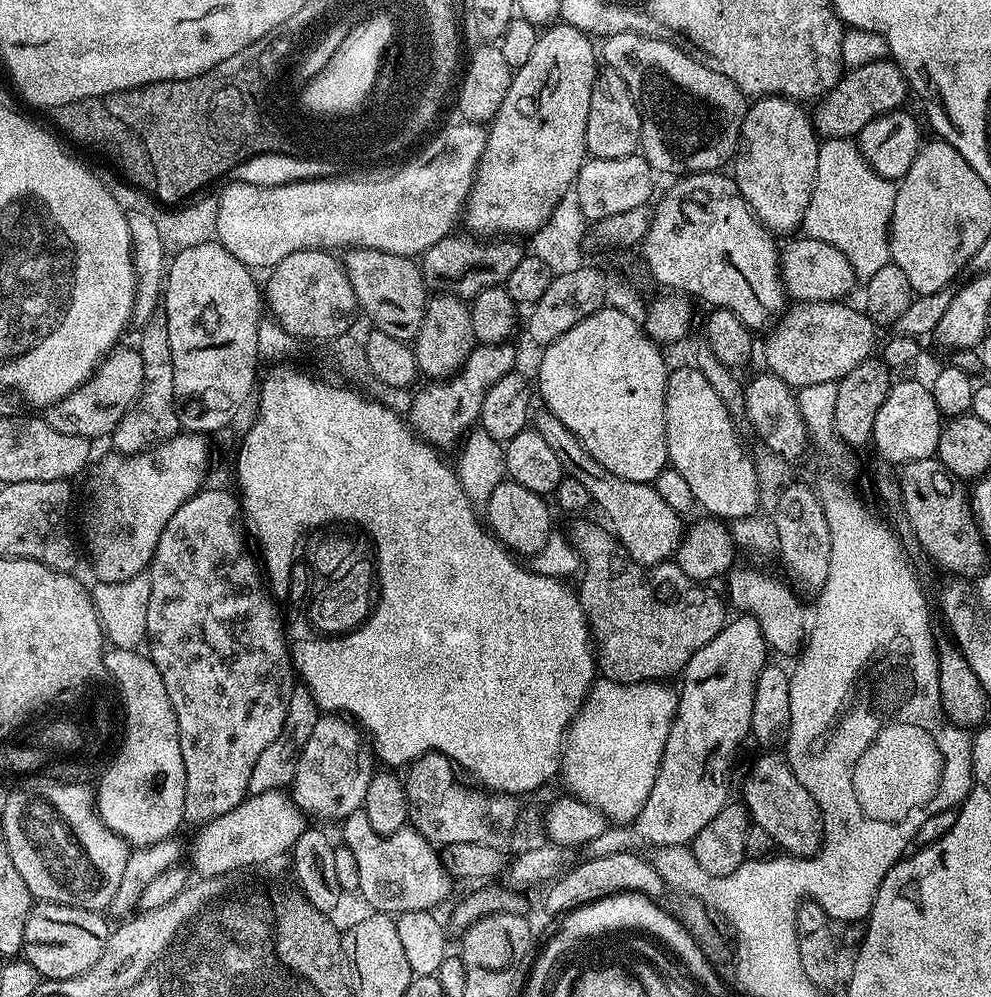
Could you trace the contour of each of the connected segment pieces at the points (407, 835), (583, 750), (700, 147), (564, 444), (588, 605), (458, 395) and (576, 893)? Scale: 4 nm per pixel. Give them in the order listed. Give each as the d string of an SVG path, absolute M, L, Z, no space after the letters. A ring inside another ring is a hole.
M361 810L346 817L342 821L342 828L344 828L342 844L350 850L350 854L354 854L354 862L358 862L359 895L364 896L365 902L370 906L369 909L389 914L399 914L410 910L427 912L435 909L435 904L440 903L447 896L448 891L454 887L452 877L445 872L440 862L437 849L412 827L405 826L389 836L379 836L374 830L370 830L370 822Z
M660 708L654 712L646 712L644 716L592 716L586 711L586 718L577 716L569 729L566 738L566 749L562 757L562 777L569 784L571 795L577 800L585 800L602 810L604 816L616 822L627 822L634 813L642 810L646 798L650 798L650 790L654 786L654 778L660 769L662 754L666 746L666 738L670 734L670 726L676 714L670 714L676 708Z
M623 32L603 37L602 60L607 67L622 74L622 82L626 82L630 94L636 99L640 111L639 151L653 173L669 172L672 178L679 178L694 172L715 172L725 167L724 159L727 156L729 159L735 153L740 142L746 111L746 97L738 85L730 82L730 78L718 74L718 70L710 70L696 57L682 51L673 41L658 40L655 35L643 32Z
M544 414L538 424L538 431L558 457L563 475L578 478L578 482L586 486L589 501L593 505L597 504L608 515L613 528L611 531L619 547L623 551L625 548L629 558L640 564L636 566L660 566L663 560L671 561L675 557L676 548L685 536L686 524L680 521L683 520L681 513L670 510L670 506L662 502L658 490L651 483L630 482L607 472L601 464L594 462L594 458L580 445L580 440L572 431L562 426L562 422L558 422L551 414Z
M584 524L577 528L576 536L574 535L574 543L577 551L580 554L582 561L582 577L584 581L581 582L580 588L578 587L578 595L580 604L584 607L584 616L588 619L590 631L594 637L595 647L598 649L598 664L601 669L609 668L606 672L607 679L616 680L619 684L642 684L645 682L664 682L675 674L683 673L686 665L690 662L690 658L702 646L706 646L706 642L710 642L710 638L714 638L724 629L726 623L726 615L724 616L724 608L726 604L723 599L720 600L712 592L707 592L707 587L701 586L699 583L687 580L680 574L679 568L672 566L669 567L669 572L660 572L664 570L640 570L636 572L616 572L616 552L618 553L618 544L615 539L607 531L596 532L596 528L592 524Z
M512 342L477 343L472 353L451 376L433 379L421 392L419 390L415 393L413 408L406 415L407 419L429 444L441 446L440 444L454 443L455 445L457 440L479 421L482 402L490 386L494 386L498 378L502 378L516 367L516 348Z
M619 852L605 856L589 855L588 860L582 861L577 868L569 867L563 876L557 876L555 880L551 881L546 892L550 898L550 904L558 914L565 914L584 904L620 892L641 892L648 897L660 898L660 895L663 897L666 886L658 874L658 870L652 865L651 859L643 860L642 857L640 852Z

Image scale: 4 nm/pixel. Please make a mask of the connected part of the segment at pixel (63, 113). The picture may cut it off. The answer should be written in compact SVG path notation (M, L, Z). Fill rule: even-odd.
M103 97L78 99L76 102L66 103L65 106L54 108L50 116L53 116L55 124L74 141L90 146L108 146L116 150L118 162L127 180L148 194L156 190L156 174L144 143L132 127L126 126L122 119L110 113Z

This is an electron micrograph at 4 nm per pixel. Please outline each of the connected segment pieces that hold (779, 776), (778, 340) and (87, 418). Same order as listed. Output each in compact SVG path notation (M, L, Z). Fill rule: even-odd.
M783 755L760 756L753 762L744 780L742 803L748 809L751 823L762 826L762 830L770 834L773 845L780 847L781 844L788 851L785 853L815 854L820 851L820 841L824 839L820 811Z
M814 302L813 304L797 303L789 307L782 321L777 325L778 332L772 336L772 341L764 348L764 360L767 371L786 382L789 388L799 390L806 386L819 384L836 384L844 376L864 360L873 355L876 348L876 332L878 326L869 318L868 313L859 307L851 308L848 302Z
M124 347L114 348L91 379L46 410L46 419L50 426L54 426L54 430L59 430L62 434L78 434L90 441L95 441L96 436L111 437L144 389L142 354L135 347Z

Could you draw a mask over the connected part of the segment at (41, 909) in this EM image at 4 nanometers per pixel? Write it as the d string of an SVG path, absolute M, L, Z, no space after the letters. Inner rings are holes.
M33 903L26 918L23 959L28 960L44 980L74 978L90 970L90 966L102 958L110 931L107 923L109 921L98 912L61 904Z

